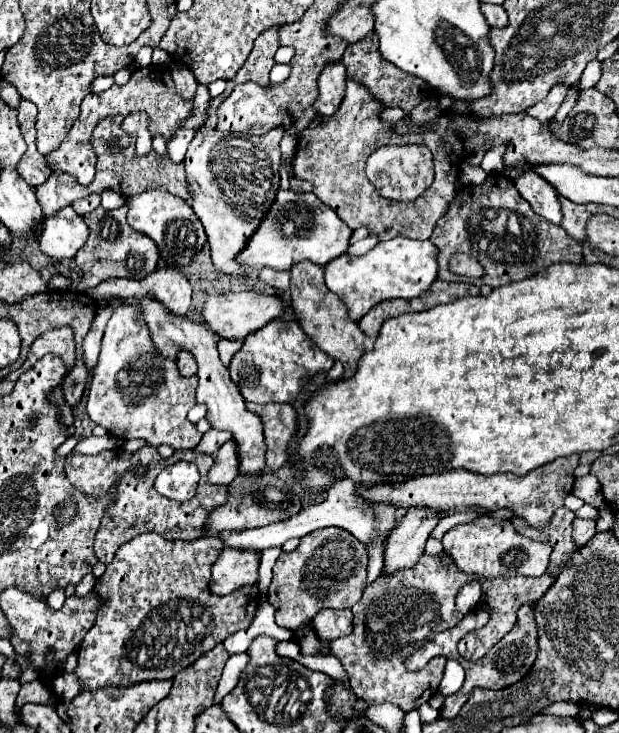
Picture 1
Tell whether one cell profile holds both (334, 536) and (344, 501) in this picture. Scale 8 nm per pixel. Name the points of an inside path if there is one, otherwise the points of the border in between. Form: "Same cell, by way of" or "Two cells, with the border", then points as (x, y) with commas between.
Two cells, with the border (300, 538), (326, 527), (340, 527), (340, 529), (349, 531), (358, 541), (367, 546), (369, 555), (367, 584)

